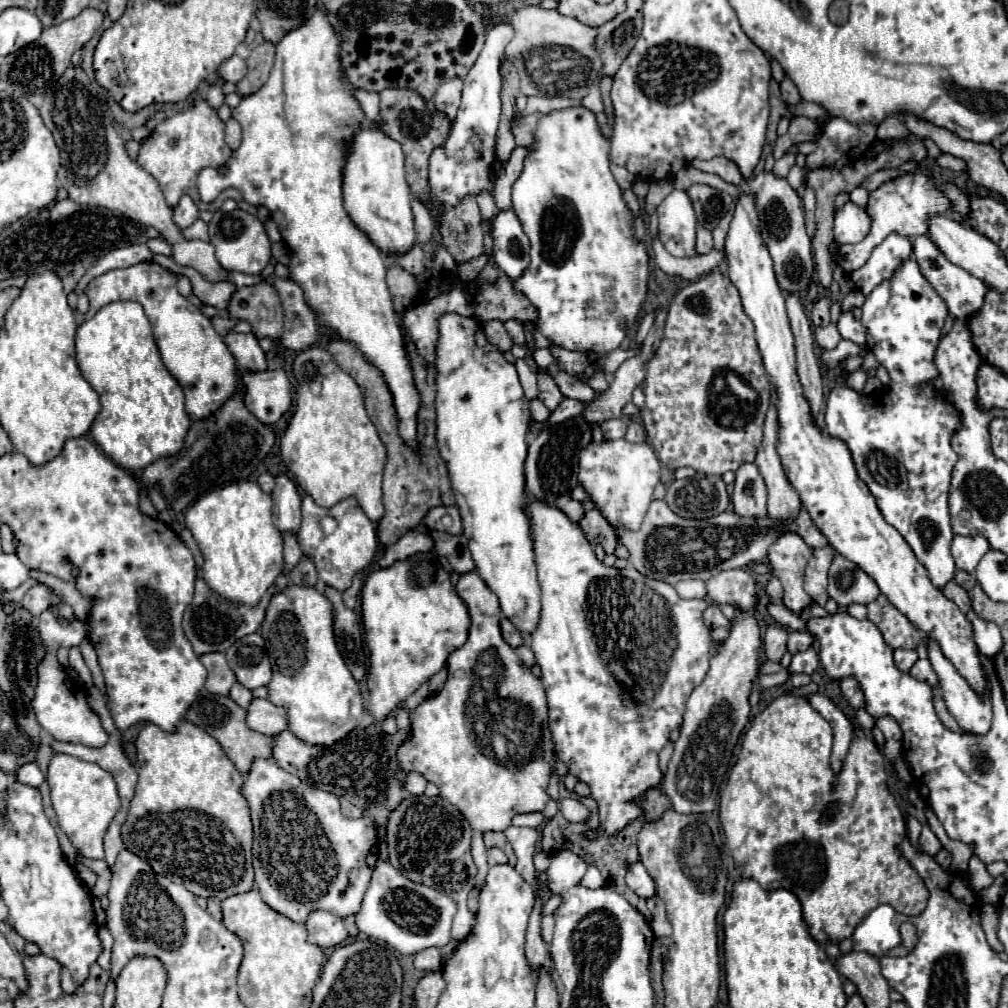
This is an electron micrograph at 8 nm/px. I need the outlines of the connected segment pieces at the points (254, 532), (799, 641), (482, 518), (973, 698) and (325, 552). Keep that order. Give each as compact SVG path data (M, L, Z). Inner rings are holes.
M235 481L201 495L187 511L185 525L193 533L205 565L203 579L225 599L257 605L283 569L283 537L273 527L273 497L255 481Z
M791 631L789 633L789 641L787 641L787 649L789 653L799 653L799 651L807 651L813 643L813 635L811 633L799 633L799 631Z
M457 313L443 315L439 319L437 353L437 445L449 469L451 487L463 517L463 533L469 539L475 569L487 587L499 597L501 613L517 627L517 631L529 637L537 629L541 613L541 589L537 583L533 539L525 511L525 505L529 503L523 475L523 463L527 457L525 437L531 419L529 399L523 395L515 367L507 363L501 351L485 339L477 319L461 317Z
M927 641L929 661L939 675L939 691L945 699L949 713L957 719L959 727L973 735L985 735L991 729L991 701L981 699L957 669L943 657L937 643Z
M309 495L303 497L301 503L301 513L303 513L303 525L299 531L299 545L303 549L303 555L309 557L315 563L317 569L317 577L327 583L329 587L335 587L337 591L345 591L351 585L351 579L357 571L363 571L365 565L373 559L375 551L377 551L377 529L373 525L373 521L363 513L363 509L359 507L355 497L347 497L341 503L323 509L319 507ZM329 515L337 519L337 529L323 537L321 529L317 527L317 519Z

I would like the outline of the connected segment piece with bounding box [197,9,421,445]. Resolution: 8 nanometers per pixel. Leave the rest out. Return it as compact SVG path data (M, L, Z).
M317 9L313 13L313 17L309 17L305 23L301 23L297 29L291 29L289 33L285 33L285 37L277 43L277 53L275 55L281 55L281 63L277 63L277 57L275 57L275 65L271 69L271 75L269 75L269 81L255 93L247 95L241 99L241 103L231 111L233 113L233 119L241 125L243 129L243 141L239 145L239 149L235 149L231 153L231 159L227 161L227 175L219 175L217 169L213 167L205 167L201 173L199 173L199 179L197 179L197 189L199 189L199 195L201 195L201 201L203 203L211 203L223 189L227 187L235 187L241 197L251 203L251 205L257 205L257 207L267 207L271 211L271 219L277 223L279 227L279 233L283 237L283 241L289 245L291 249L291 263L287 265L289 269L289 277L303 289L305 293L305 303L315 311L317 319L319 319L319 325L325 327L331 337L333 333L341 333L341 337L349 337L349 341L353 341L357 345L357 349L361 349L361 353L365 353L365 357L369 357L369 361L373 361L373 365L377 365L377 369L381 369L383 377L385 377L385 383L389 385L389 391L393 393L393 405L397 409L397 427L399 427L399 433L401 433L401 439L405 441L405 445L413 445L413 437L417 437L417 409L421 407L421 393L419 389L415 387L415 379L413 379L413 369L409 365L409 353L405 353L405 335L397 323L397 313L393 309L393 299L391 299L391 293L387 289L387 283L383 279L383 271L387 273L387 269L383 269L383 255L381 251L367 239L367 235L363 235L355 225L353 221L349 219L349 215L345 213L343 209L343 171L345 171L345 161L347 161L347 155L349 155L349 139L363 127L365 123L365 113L359 105L359 101L355 99L355 93L351 89L351 85L345 81L345 73L341 73L341 33L337 33L333 29L333 25L329 25L329 19L325 17L325 11Z

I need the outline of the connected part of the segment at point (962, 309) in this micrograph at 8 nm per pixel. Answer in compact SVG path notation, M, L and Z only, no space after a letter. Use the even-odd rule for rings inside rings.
M921 235L913 239L913 257L919 263L921 273L927 277L927 281L933 285L933 289L939 293L939 297L947 303L949 313L955 319L967 319L971 313L975 313L981 305L983 305L983 297L985 297L985 283L977 277L973 277L971 273L967 273L965 269L961 269L959 265L953 265L935 245L929 237Z

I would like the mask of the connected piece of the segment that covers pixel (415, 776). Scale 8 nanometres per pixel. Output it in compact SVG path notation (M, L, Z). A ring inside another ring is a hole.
M409 773L405 777L405 791L411 795L423 795L427 781L419 773Z

